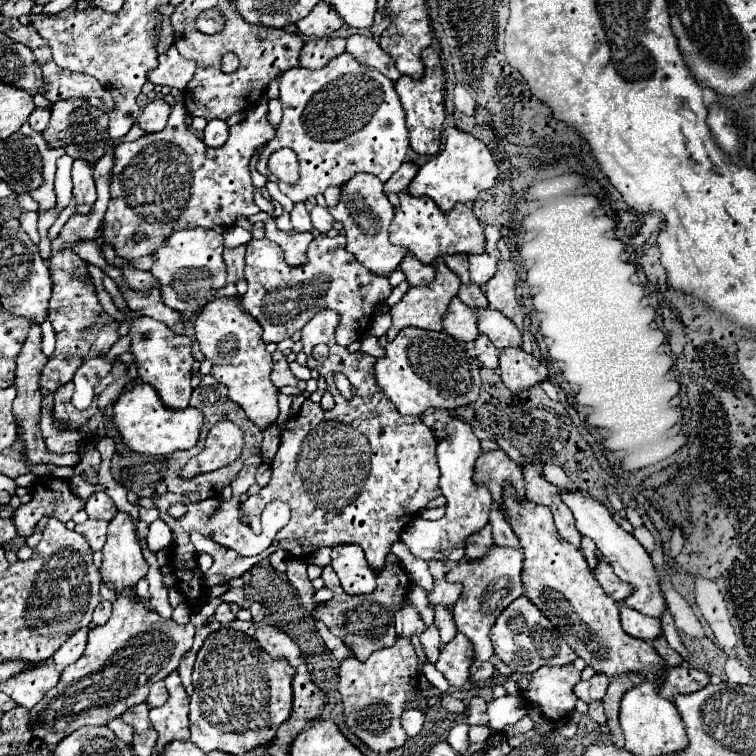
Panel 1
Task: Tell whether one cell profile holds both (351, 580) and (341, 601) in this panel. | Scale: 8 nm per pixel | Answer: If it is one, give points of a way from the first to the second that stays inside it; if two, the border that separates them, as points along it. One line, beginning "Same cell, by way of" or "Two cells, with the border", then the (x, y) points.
Two cells, with the border (331, 565), (342, 583), (342, 588), (347, 590), (348, 594), (358, 595), (373, 592), (377, 586), (377, 571)

